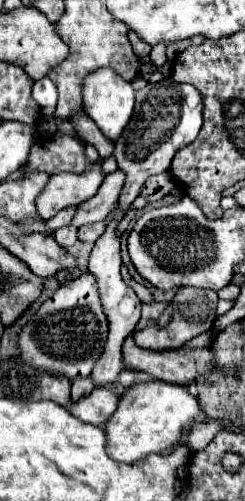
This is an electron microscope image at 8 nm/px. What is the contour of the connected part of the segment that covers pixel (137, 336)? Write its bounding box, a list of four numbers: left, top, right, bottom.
[134,287,218,349]

